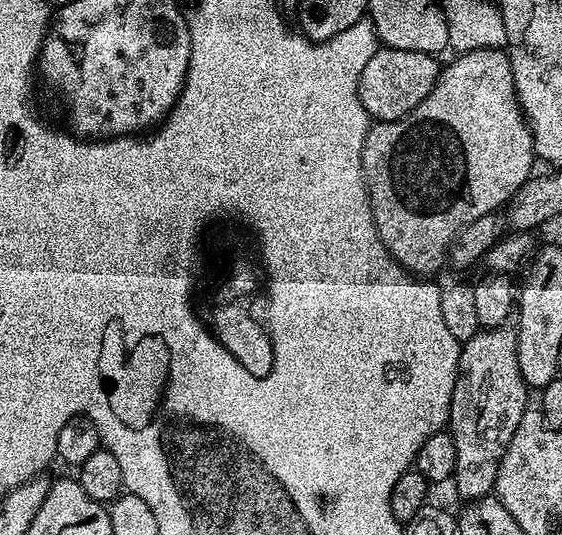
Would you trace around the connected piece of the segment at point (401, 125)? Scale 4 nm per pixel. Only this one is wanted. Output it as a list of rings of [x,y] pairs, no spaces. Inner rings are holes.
[[[505,49],[467,50],[459,53],[455,58],[458,58],[455,62],[450,62],[447,66],[445,63],[441,67],[432,92],[428,92],[428,96],[424,96],[424,100],[420,100],[420,104],[416,104],[412,112],[391,122],[375,121],[364,140],[362,171],[366,177],[366,191],[370,197],[370,211],[372,220],[376,224],[376,232],[384,248],[396,259],[398,265],[415,276],[434,276],[442,265],[447,265],[448,251],[454,239],[458,237],[458,233],[468,224],[472,224],[472,220],[480,220],[480,216],[495,213],[499,208],[505,207],[512,195],[532,177],[533,170],[530,169],[533,168],[534,162],[536,163],[534,137],[530,132],[530,124],[522,113],[522,106],[518,103],[509,53]]]

